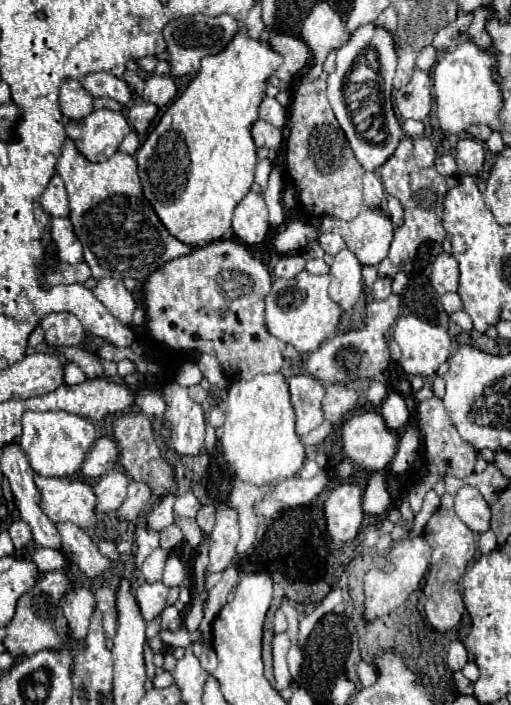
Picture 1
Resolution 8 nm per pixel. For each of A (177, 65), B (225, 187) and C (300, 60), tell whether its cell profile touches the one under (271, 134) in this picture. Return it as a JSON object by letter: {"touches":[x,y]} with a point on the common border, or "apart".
{"A":"apart","B":{"touches":[251,134]},"C":"apart"}

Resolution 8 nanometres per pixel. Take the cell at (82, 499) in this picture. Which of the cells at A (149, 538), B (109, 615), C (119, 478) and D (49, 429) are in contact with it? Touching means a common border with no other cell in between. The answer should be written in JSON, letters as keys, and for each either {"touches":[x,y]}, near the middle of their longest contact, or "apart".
{"A":"apart","B":"apart","C":{"touches":[95,498]},"D":{"touches":[53,476]}}

